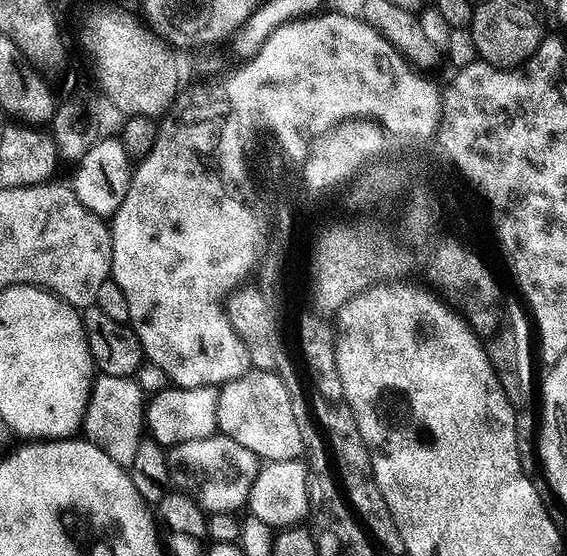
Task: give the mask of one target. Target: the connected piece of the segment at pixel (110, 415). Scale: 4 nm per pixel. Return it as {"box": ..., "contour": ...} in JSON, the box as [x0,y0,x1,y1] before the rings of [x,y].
{"box":[83,374,146,469],"contour":[[[97,374],[92,380],[92,392],[84,410],[83,438],[102,449],[110,461],[128,469],[134,461],[134,452],[138,449],[145,427],[146,396],[135,378]]]}

